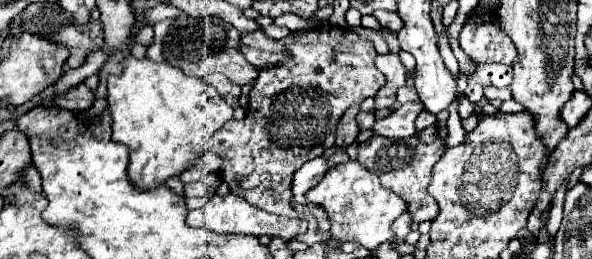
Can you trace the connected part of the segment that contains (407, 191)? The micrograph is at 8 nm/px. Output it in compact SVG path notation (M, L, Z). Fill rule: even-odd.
M373 135L365 143L359 145L359 157L357 161L371 173L379 177L379 181L385 185L385 189L391 189L397 193L409 207L409 213L413 215L413 223L421 221L433 221L437 217L437 203L427 193L427 185L431 181L431 169L445 153L445 141L437 137L433 143L419 143L419 145L407 145L407 143L395 143L395 139L387 139L381 135Z

